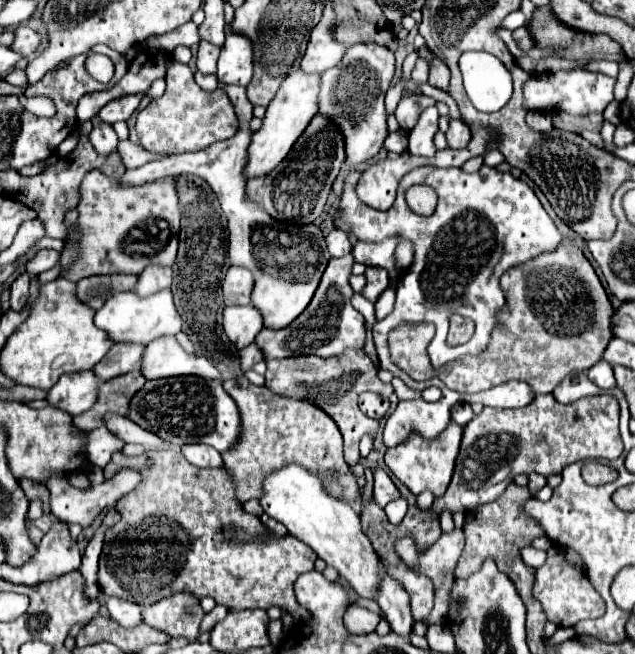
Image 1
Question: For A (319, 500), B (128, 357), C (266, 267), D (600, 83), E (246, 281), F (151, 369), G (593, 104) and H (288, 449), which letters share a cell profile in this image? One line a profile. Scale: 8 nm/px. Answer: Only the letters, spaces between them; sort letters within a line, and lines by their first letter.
A
B
C
D G
E
F
H

